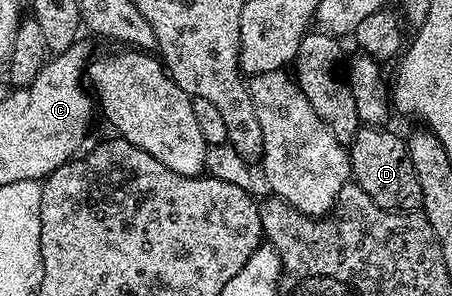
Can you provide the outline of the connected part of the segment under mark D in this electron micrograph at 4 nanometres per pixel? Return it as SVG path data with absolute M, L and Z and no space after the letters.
M361 126L350 145L352 161L351 179L380 208L388 212L420 212L424 195L422 185L418 182L418 174L414 174L414 162L410 162L408 141L396 132L387 132L387 127L369 128Z

